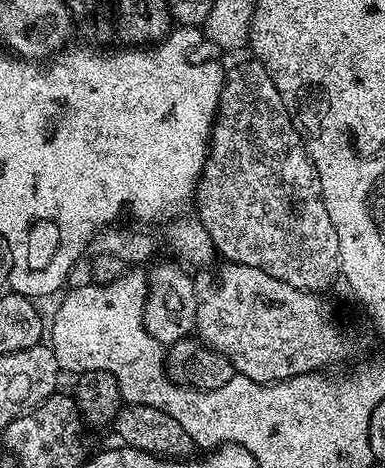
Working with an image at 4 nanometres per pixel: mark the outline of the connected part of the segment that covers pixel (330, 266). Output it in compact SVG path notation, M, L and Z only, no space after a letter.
M246 59L246 63L237 63L225 71L225 88L219 92L217 116L209 137L209 156L197 183L196 218L206 227L222 260L263 269L263 273L287 281L295 289L325 293L341 274L339 233L331 225L304 138L297 131L287 105L283 105L271 73L259 60Z

